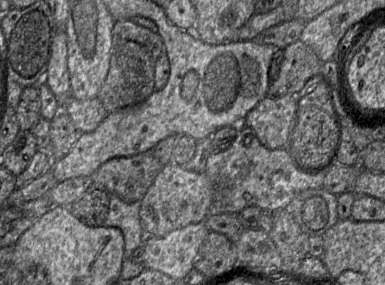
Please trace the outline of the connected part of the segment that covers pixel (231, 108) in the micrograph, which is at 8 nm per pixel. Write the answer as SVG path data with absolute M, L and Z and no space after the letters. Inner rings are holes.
M162 16L162 20L160 20L159 23L155 23L158 34L161 36L162 41L164 43L164 51L166 52L166 55L168 57L169 65L170 65L170 74L169 78L165 84L165 86L160 90L155 90L150 96L148 96L145 100L142 102L139 102L137 104L119 109L115 112L106 113L105 118L101 121L101 123L97 126L97 128L93 132L88 133L81 133L79 134L79 137L76 141L76 143L73 145L71 150L68 154L66 154L64 157L53 160L51 164L51 169L49 170L53 178L56 180L56 184L59 182L63 182L66 179L69 178L76 178L76 177L88 177L90 176L106 161L114 158L119 157L130 157L131 155L141 154L147 151L151 151L152 148L157 145L158 142L165 139L168 136L171 135L187 135L194 138L196 141L202 140L206 137L211 137L212 134L217 131L218 129L226 126L226 125L240 125L243 120L245 119L247 113L252 110L258 102L260 102L264 97L267 96L269 84L271 81L275 80L280 68L281 63L281 50L276 49L275 47L265 44L261 41L257 40L233 40L229 41L223 44L218 45L212 45L209 43L204 42L202 39L200 39L192 30L184 30L181 29L174 24L172 24L167 16ZM188 71L193 71L198 76L198 85L197 89L193 95L193 97L190 100L186 100L182 97L181 91L180 91L180 85L182 83L182 79L185 76L185 74Z

